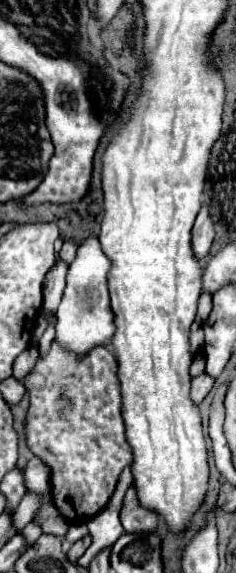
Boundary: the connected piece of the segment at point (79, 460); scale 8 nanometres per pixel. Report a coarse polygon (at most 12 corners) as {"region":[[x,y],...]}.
{"region":[[53,342],[23,378],[27,448],[69,524],[131,464],[117,362]]}

